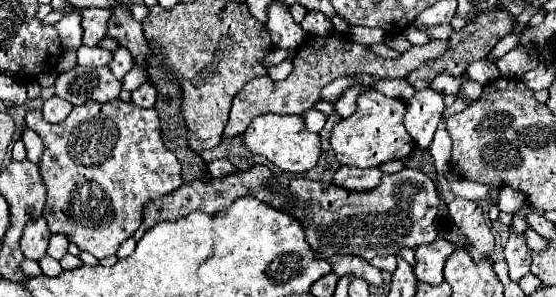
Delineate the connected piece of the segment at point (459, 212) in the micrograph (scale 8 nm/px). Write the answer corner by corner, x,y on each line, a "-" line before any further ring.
456,197
448,205
448,213
454,219
454,223
466,233
466,237
470,241
468,251
472,253
472,257
480,259
480,257
490,255
490,251
494,247
494,237
492,237
488,221
484,219
482,207
476,201

